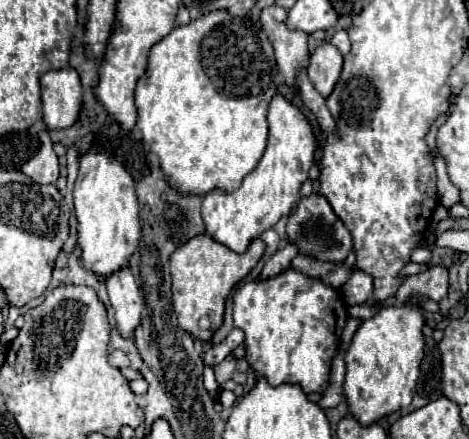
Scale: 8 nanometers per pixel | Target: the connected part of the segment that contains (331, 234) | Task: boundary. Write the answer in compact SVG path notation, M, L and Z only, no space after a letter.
M310 195L310 197L304 197L296 211L290 215L288 219L288 225L286 225L286 233L288 233L288 239L290 243L296 243L300 247L300 253L306 253L306 255L312 255L320 261L334 261L334 263L340 263L346 259L346 255L350 253L352 249L352 237L350 237L350 231L344 227L344 223L334 215L332 207L328 205L328 201L320 195Z

